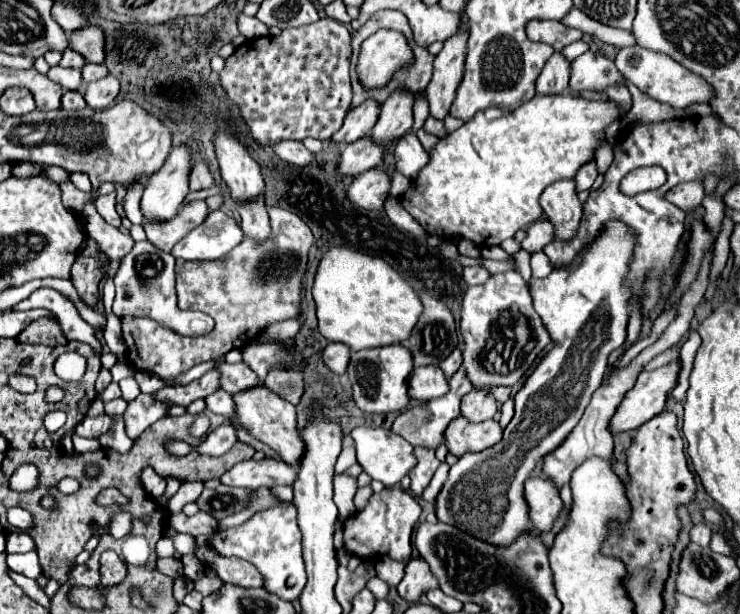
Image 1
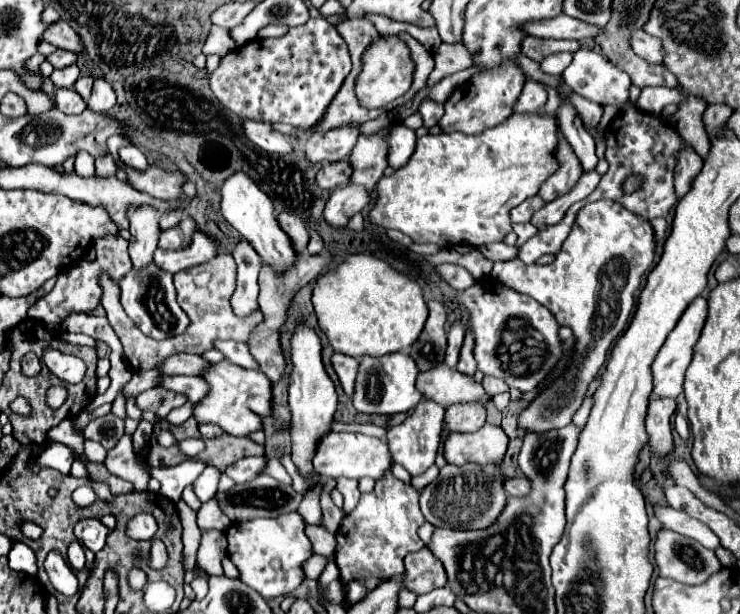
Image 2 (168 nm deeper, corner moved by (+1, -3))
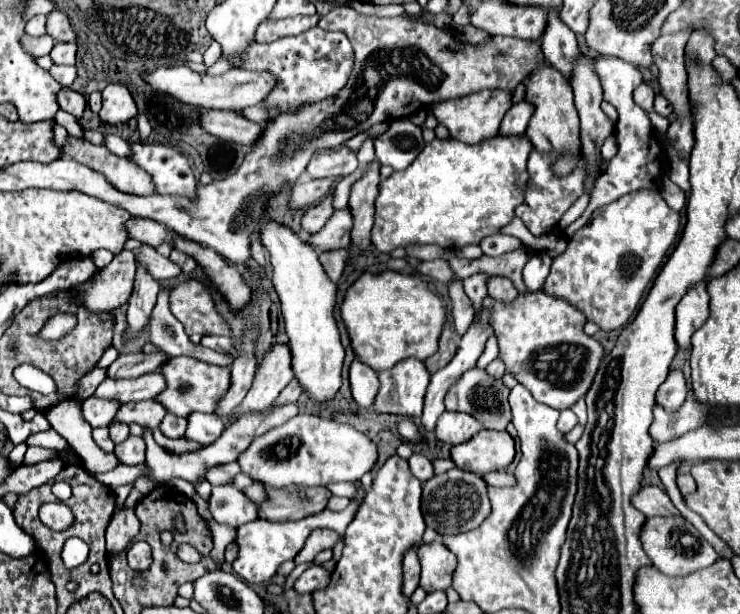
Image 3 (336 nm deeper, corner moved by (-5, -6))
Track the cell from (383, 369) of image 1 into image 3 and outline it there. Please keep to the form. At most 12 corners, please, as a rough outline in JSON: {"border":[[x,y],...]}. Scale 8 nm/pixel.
{"border":[[423,362],[379,372],[375,410],[419,418],[429,386]]}

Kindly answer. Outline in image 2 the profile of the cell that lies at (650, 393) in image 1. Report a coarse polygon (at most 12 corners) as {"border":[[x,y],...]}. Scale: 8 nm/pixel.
{"border":[[707,299],[685,309],[651,365],[655,397],[683,391],[707,317]]}

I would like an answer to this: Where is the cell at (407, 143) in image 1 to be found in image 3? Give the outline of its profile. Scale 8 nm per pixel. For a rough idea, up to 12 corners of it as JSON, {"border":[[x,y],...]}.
{"border":[[409,118],[377,136],[379,164],[405,170],[423,150]]}

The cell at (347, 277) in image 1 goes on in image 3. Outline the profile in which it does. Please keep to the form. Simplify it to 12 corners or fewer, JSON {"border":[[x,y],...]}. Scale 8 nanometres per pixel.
{"border":[[361,274],[341,316],[381,372],[437,352],[447,310],[421,278]]}

